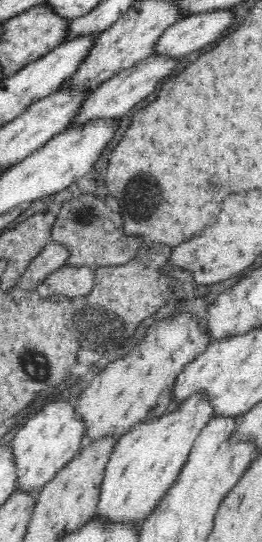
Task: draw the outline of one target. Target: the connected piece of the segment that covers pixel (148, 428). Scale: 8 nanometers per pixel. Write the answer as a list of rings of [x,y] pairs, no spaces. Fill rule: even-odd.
[[[193,392],[175,408],[133,424],[133,428],[115,444],[109,458],[95,516],[142,525],[165,496],[166,490],[176,483],[178,472],[185,464],[193,443],[213,417],[213,404],[209,396],[205,392]]]

